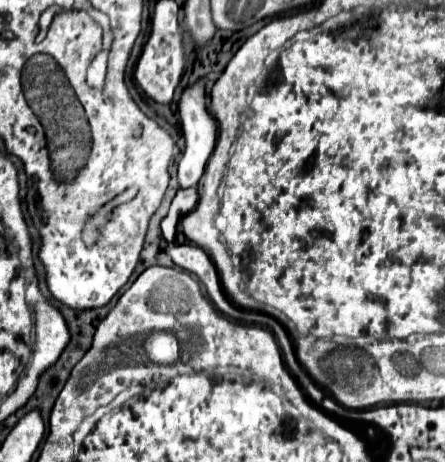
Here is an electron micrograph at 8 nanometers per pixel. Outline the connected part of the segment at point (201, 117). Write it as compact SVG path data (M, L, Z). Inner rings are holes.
M198 80L196 84L188 86L182 92L182 98L180 98L180 104L178 104L180 118L182 118L184 140L186 140L186 150L184 150L184 154L178 162L178 184L180 184L180 188L192 188L192 186L198 184L198 180L204 172L206 160L210 158L210 154L214 150L214 144L216 144L216 122L210 116L210 112L206 110L204 86L206 86L206 80Z

